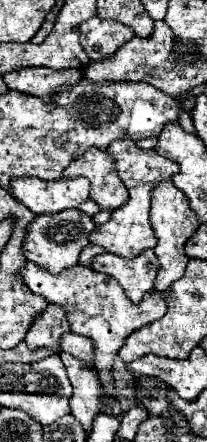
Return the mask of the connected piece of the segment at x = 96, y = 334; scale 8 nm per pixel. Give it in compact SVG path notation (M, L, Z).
M28 262L20 270L20 278L32 292L36 292L38 296L44 296L46 302L62 306L66 310L72 332L86 336L94 342L94 366L96 366L96 372L98 372L98 378L102 384L102 396L116 398L114 376L112 376L114 356L124 346L130 332L136 332L142 326L154 322L166 314L168 306L166 306L164 296L158 292L148 292L148 294L144 294L140 304L132 304L116 280L112 280L110 276L102 276L102 280L100 280L98 272L92 272L90 268L80 266L80 264L76 264L76 268L68 268L54 276L46 268Z

